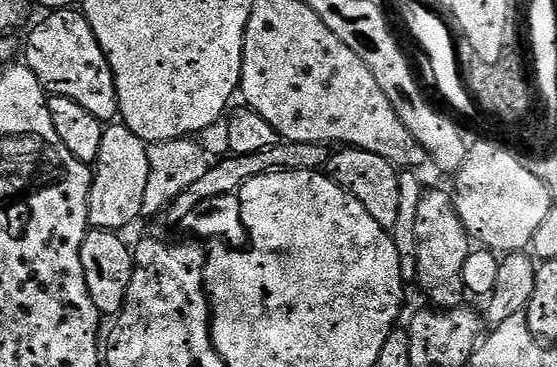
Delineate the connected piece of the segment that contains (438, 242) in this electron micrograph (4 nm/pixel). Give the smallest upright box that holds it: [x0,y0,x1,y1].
[415,188,471,310]

